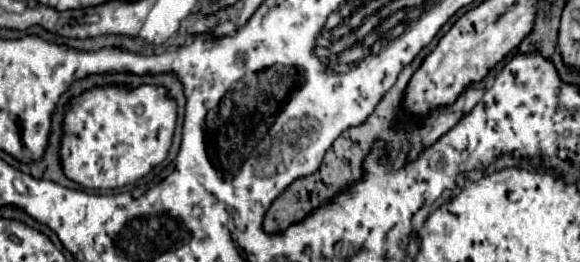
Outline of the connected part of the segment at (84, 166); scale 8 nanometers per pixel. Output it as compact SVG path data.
M125 85L91 87L65 105L59 145L61 169L65 177L79 183L83 189L108 191L135 183L167 157L175 131L175 121L177 103L161 85L139 85L135 89L127 89Z

